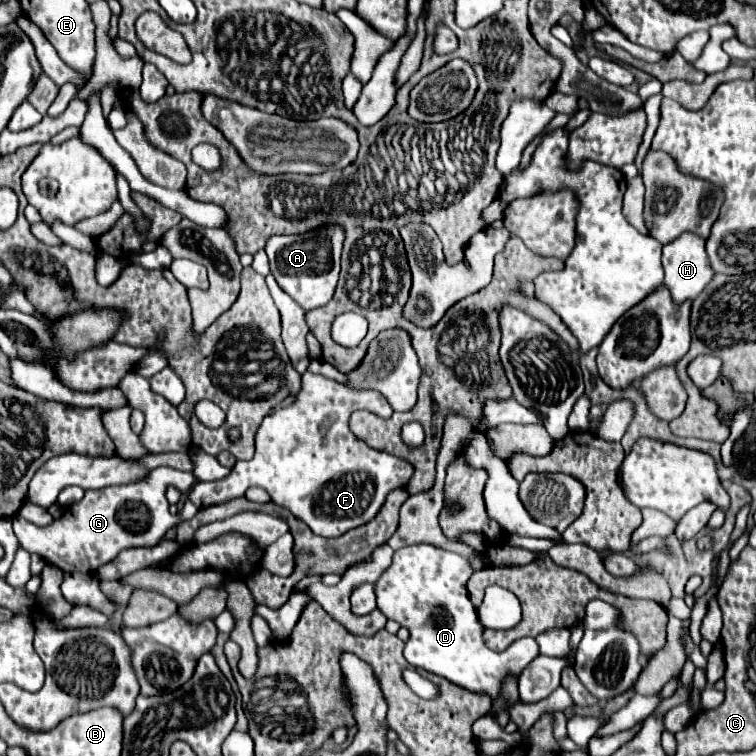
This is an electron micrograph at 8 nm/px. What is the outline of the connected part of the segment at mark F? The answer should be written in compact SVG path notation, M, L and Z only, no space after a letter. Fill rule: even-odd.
M307 371L307 373L303 375L303 383L301 383L301 391L299 391L299 395L297 395L297 401L295 401L291 407L279 409L277 413L267 415L267 417L263 419L263 423L261 423L261 427L257 429L257 435L255 435L255 457L253 457L251 461L237 461L235 467L233 467L233 471L231 471L231 475L225 477L225 479L221 479L221 481L209 481L209 483L203 483L203 481L201 481L201 483L197 483L197 485L193 487L193 491L191 491L191 495L189 495L189 499L193 501L193 505L195 505L197 509L201 509L201 507L209 507L209 505L217 505L217 503L227 503L227 501L231 501L231 499L235 499L235 497L241 497L241 495L245 495L247 487L257 485L257 487L263 487L263 489L271 495L271 501L275 501L277 505L289 509L297 519L301 519L303 523L307 523L309 529L311 529L313 533L321 535L321 537L339 537L339 535L347 533L349 529L355 529L355 527L361 527L361 525L369 523L369 521L379 513L379 509L383 507L387 495L389 495L393 489L405 487L405 485L409 483L409 477L413 475L413 465L411 465L409 461L401 459L401 457L391 455L391 453L377 451L377 449L369 447L365 441L361 441L359 437L355 437L355 435L351 433L351 429L349 429L349 415L351 415L353 411L357 411L357 409L373 411L373 413L379 415L379 417L391 417L391 413L393 413L393 409L387 405L385 397L383 397L381 393L373 391L373 389L363 389L363 391L349 389L349 387L345 387L345 385L341 385L341 383L337 383L337 381L333 381L333 379L329 379L329 377L323 377L323 375L309 373L309 371Z

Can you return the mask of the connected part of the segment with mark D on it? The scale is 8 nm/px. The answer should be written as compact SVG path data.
M413 545L395 551L393 565L375 583L375 595L377 607L385 617L395 619L401 627L411 631L405 645L405 659L413 667L445 677L473 693L489 695L491 703L495 703L501 697L505 679L519 677L539 655L539 647L533 637L517 639L505 651L493 651L485 645L485 627L467 593L467 579L473 571L469 557L433 545Z

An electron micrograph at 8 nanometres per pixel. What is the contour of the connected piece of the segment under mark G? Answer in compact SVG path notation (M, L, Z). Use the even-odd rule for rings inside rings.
M160 466L151 470L151 475L139 483L85 491L85 497L79 503L73 503L71 507L61 511L61 517L53 519L53 523L47 527L37 527L27 519L15 515L13 531L25 551L41 555L47 563L57 565L63 571L93 573L101 565L115 559L123 549L157 545L175 525L171 523L169 505L165 499L167 481L172 481L171 486L182 493L195 485L193 473L181 473L181 477L177 479L175 469Z

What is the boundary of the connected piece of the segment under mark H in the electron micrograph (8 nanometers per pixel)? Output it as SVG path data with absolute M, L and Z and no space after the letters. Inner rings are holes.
M683 233L663 247L665 285L677 303L695 299L713 279L715 271L705 253L705 237L697 233Z

